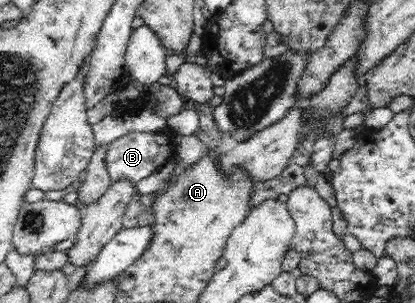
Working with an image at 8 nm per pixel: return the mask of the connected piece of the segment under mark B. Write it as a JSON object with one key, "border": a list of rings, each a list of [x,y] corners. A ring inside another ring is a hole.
{"border":[[[168,127],[156,132],[133,132],[116,139],[108,146],[106,151],[106,170],[112,182],[126,178],[137,181],[151,174],[160,164],[163,164],[170,156],[173,156],[176,136],[168,132]]]}

